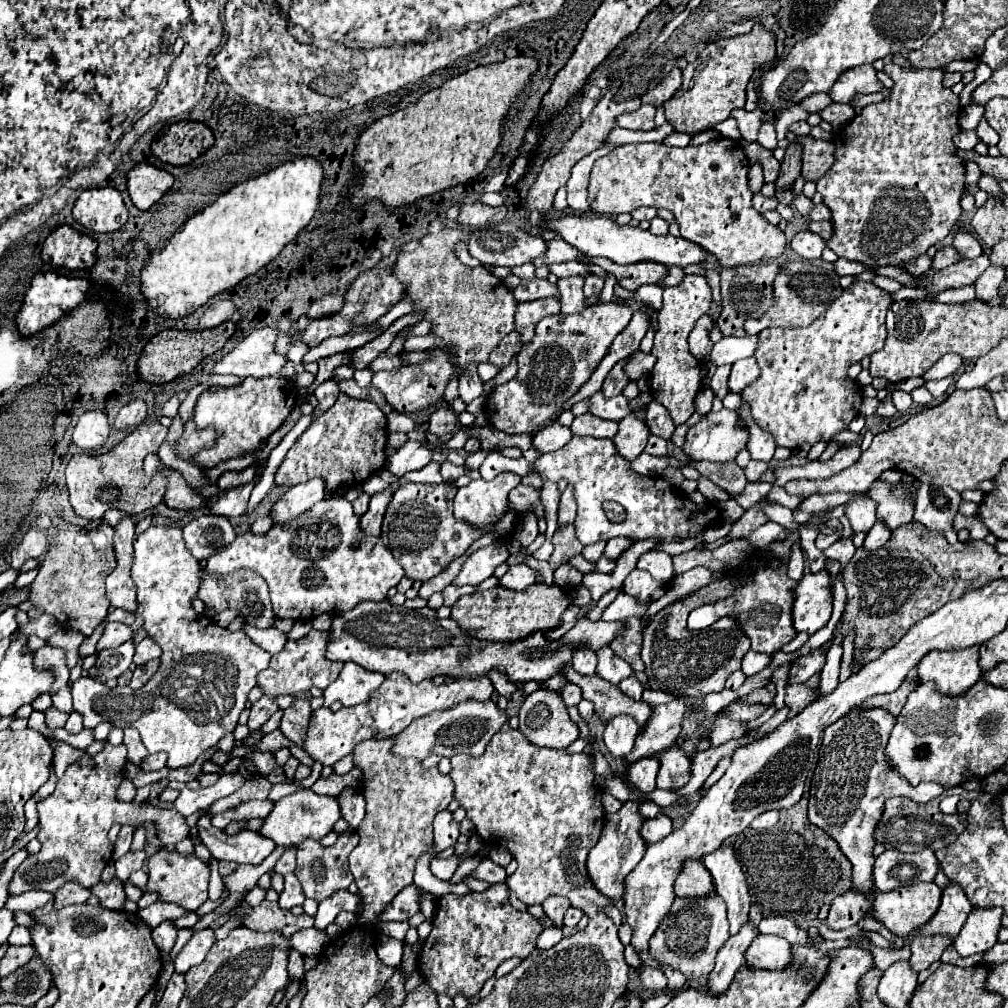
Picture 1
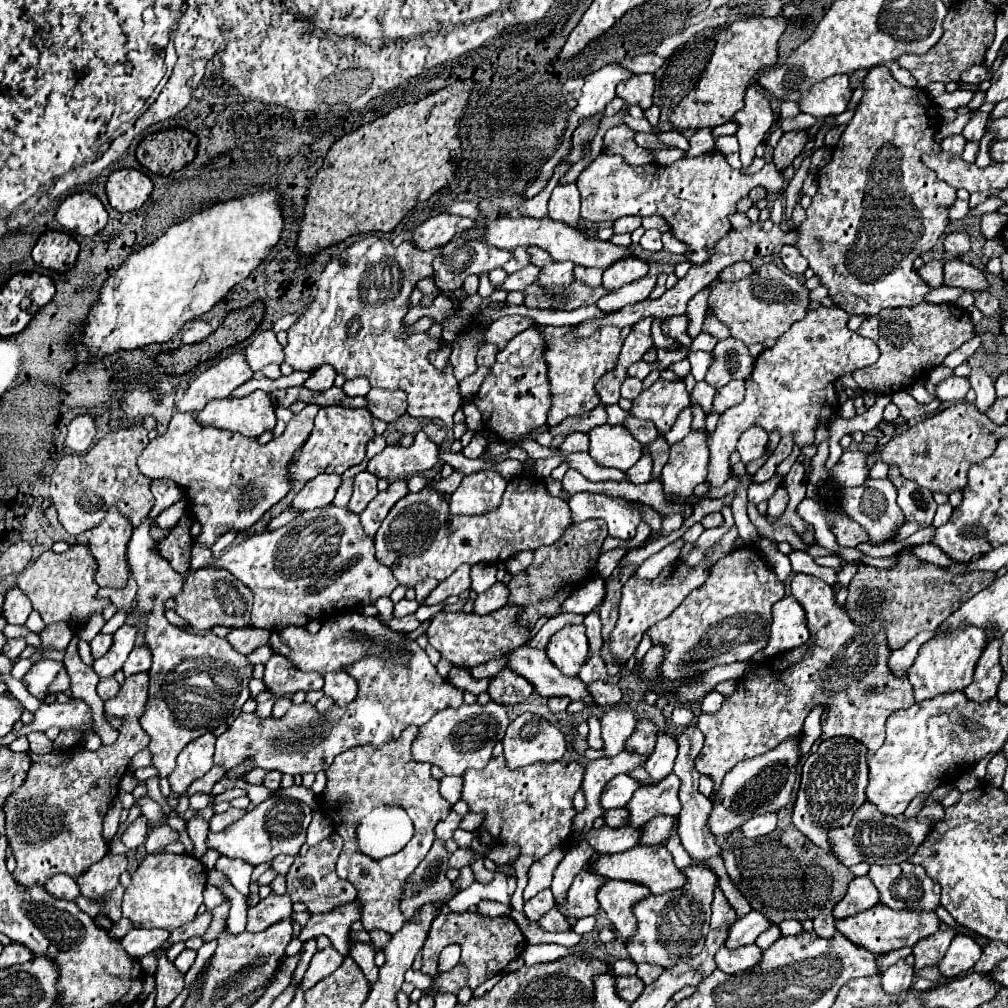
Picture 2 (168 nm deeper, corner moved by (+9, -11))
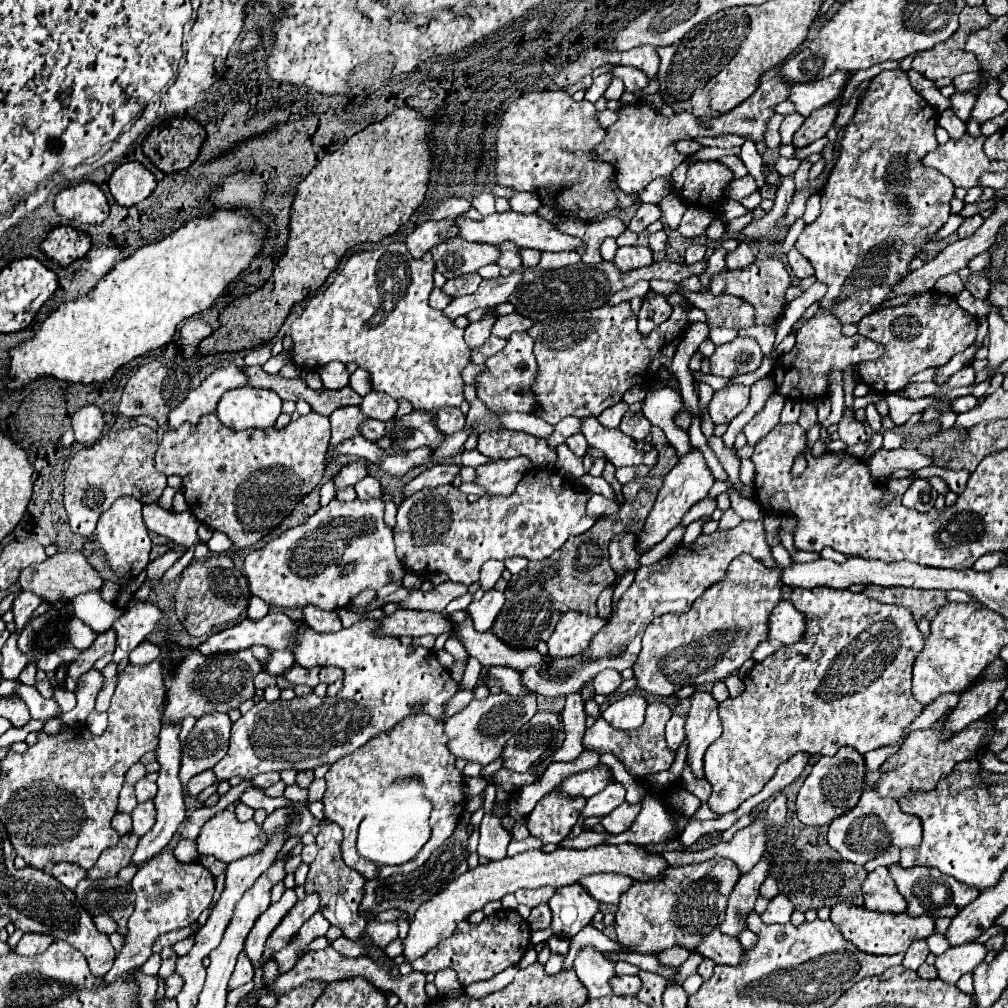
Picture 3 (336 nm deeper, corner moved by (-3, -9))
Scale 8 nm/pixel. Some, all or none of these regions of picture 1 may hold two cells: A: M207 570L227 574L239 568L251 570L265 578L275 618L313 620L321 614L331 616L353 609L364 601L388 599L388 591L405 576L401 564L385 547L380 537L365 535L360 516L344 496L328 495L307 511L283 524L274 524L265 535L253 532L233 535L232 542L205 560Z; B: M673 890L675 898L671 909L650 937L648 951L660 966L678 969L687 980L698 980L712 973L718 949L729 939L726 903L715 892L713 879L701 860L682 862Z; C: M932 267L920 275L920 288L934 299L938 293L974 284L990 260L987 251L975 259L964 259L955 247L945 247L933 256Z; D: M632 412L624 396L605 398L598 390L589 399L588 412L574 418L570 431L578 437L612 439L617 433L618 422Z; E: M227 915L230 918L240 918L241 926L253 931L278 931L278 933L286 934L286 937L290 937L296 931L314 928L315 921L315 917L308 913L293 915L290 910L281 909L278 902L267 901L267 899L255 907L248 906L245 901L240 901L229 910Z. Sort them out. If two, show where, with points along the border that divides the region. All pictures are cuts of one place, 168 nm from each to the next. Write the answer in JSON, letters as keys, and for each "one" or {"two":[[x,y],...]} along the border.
{"A":"one","B":{"two":[[714,890],[708,895],[696,897],[675,896]]},"C":{"two":[[964,259],[945,268],[930,270]]},"D":{"two":[[588,412],[602,419],[615,420],[617,422]]},"E":"one"}

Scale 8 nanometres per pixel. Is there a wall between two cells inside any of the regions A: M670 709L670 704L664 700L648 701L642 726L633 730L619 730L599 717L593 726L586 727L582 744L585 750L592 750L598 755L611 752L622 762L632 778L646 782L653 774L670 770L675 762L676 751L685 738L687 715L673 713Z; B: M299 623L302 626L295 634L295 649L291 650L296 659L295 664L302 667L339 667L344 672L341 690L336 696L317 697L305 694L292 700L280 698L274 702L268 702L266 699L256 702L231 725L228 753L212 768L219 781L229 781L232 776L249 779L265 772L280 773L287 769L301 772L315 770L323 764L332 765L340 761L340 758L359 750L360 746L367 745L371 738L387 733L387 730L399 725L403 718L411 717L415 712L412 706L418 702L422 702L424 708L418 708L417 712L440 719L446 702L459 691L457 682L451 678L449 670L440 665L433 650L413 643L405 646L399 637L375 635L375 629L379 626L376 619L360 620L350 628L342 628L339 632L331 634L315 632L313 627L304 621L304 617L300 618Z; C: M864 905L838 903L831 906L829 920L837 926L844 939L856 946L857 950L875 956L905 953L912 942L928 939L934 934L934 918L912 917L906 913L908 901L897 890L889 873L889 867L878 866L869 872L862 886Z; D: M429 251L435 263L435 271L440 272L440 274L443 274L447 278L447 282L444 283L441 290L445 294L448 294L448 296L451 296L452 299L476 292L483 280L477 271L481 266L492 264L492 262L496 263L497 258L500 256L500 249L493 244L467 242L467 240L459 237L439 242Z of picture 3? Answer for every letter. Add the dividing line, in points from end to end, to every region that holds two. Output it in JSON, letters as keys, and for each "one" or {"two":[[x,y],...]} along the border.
{"A":{"two":[[672,712],[664,726],[664,738],[667,747],[675,751]]},"B":"one","C":{"two":[[863,906],[868,909],[874,909],[877,912],[905,911]]},"D":{"two":[[476,273],[459,274],[447,279]]}}

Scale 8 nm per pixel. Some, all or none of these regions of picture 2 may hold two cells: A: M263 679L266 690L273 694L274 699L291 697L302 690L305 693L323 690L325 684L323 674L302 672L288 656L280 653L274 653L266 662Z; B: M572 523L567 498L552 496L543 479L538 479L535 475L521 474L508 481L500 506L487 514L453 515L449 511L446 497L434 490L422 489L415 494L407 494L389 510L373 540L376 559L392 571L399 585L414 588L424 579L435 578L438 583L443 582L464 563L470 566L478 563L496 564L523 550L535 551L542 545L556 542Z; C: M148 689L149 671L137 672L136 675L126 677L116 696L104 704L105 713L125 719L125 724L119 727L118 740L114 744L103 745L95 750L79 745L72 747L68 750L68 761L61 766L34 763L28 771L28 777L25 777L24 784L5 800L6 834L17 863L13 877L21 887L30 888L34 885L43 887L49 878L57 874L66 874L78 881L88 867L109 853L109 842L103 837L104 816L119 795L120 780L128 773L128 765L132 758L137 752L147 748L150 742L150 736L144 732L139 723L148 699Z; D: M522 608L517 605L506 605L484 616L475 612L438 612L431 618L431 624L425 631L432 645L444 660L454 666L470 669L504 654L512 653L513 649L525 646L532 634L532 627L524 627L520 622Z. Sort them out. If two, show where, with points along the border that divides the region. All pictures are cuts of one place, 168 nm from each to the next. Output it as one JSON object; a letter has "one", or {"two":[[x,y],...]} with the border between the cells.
{"A":"one","B":"one","C":"one","D":"one"}

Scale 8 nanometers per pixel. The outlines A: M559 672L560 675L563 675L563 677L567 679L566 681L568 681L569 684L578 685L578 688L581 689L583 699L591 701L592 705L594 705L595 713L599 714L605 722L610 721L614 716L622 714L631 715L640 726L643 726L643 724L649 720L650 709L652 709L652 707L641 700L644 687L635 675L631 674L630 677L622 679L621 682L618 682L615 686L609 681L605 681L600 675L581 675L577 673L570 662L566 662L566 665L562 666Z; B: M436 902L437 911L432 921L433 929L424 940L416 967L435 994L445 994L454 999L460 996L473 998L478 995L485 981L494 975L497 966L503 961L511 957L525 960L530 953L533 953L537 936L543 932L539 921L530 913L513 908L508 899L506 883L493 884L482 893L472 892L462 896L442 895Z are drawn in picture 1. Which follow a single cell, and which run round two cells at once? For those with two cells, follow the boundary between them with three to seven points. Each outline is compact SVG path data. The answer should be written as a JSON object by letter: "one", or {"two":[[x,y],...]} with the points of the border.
{"A":{"two":[[616,685],[626,696],[640,700]]},"B":"one"}

